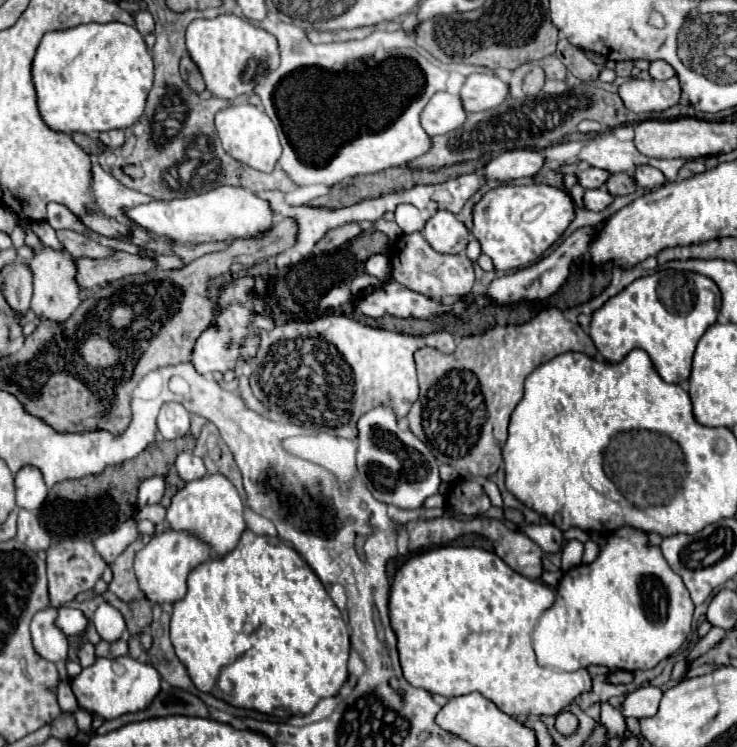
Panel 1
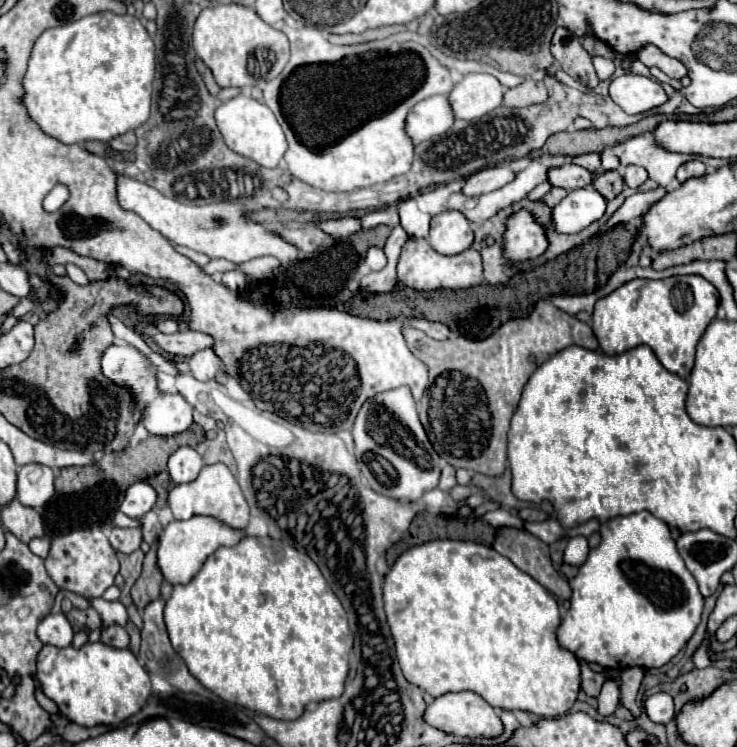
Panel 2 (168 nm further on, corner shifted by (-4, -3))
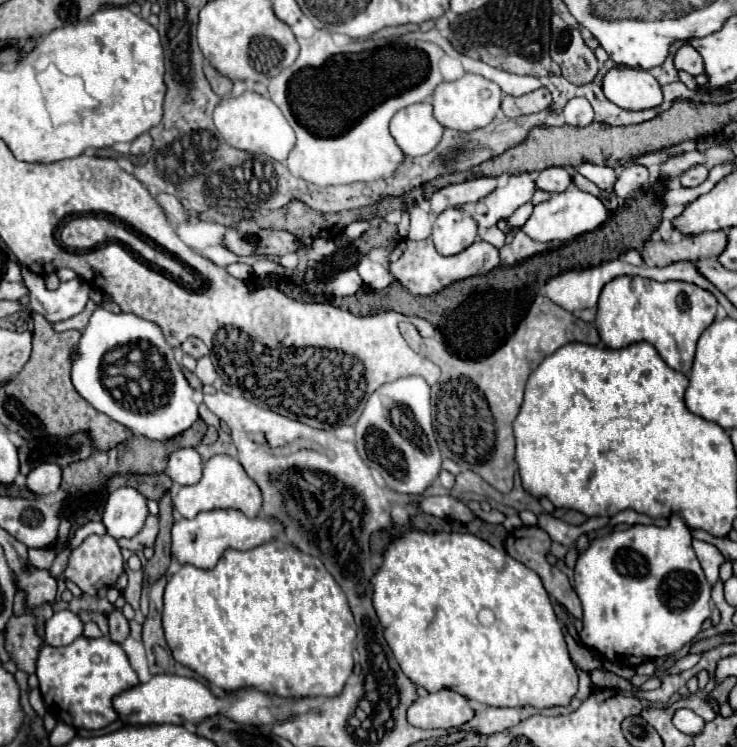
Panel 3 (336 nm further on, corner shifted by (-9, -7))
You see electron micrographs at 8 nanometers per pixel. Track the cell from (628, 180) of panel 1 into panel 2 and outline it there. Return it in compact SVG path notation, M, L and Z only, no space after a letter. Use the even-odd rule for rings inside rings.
M610 170L610 172L604 172L600 176L594 178L594 184L592 184L606 200L614 200L622 188L624 188L624 180L620 178L620 174L616 170Z

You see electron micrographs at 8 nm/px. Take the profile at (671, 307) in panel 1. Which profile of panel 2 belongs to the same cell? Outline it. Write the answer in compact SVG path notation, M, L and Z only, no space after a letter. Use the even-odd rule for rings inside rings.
M672 276L664 280L634 278L600 298L592 314L592 330L606 354L622 354L646 344L654 350L660 364L688 378L694 366L694 350L706 326L716 318L718 290L702 276Z

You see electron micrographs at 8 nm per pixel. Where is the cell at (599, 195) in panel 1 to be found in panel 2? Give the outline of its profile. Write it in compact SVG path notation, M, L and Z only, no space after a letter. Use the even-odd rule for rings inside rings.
M590 188L570 190L556 206L552 206L552 222L560 234L576 234L600 220L606 210L606 200Z

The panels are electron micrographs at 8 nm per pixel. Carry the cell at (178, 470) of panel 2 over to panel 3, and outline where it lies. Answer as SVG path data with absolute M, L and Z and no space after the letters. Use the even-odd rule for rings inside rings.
M181 448L169 456L165 474L179 486L197 484L203 476L203 462L195 448Z

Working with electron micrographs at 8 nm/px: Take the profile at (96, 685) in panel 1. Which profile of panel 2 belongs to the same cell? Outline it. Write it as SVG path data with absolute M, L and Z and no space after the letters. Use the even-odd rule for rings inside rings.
M86 642L82 648L56 648L46 644L38 654L36 676L42 692L56 702L60 714L78 726L116 726L136 714L152 694L150 676L128 648L110 648L102 642Z

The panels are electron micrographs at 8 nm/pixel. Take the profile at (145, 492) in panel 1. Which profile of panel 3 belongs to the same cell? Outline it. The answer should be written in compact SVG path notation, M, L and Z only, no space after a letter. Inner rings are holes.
M123 486L109 494L105 502L103 522L107 526L107 534L119 540L135 536L143 528L147 516L147 498L137 488Z

